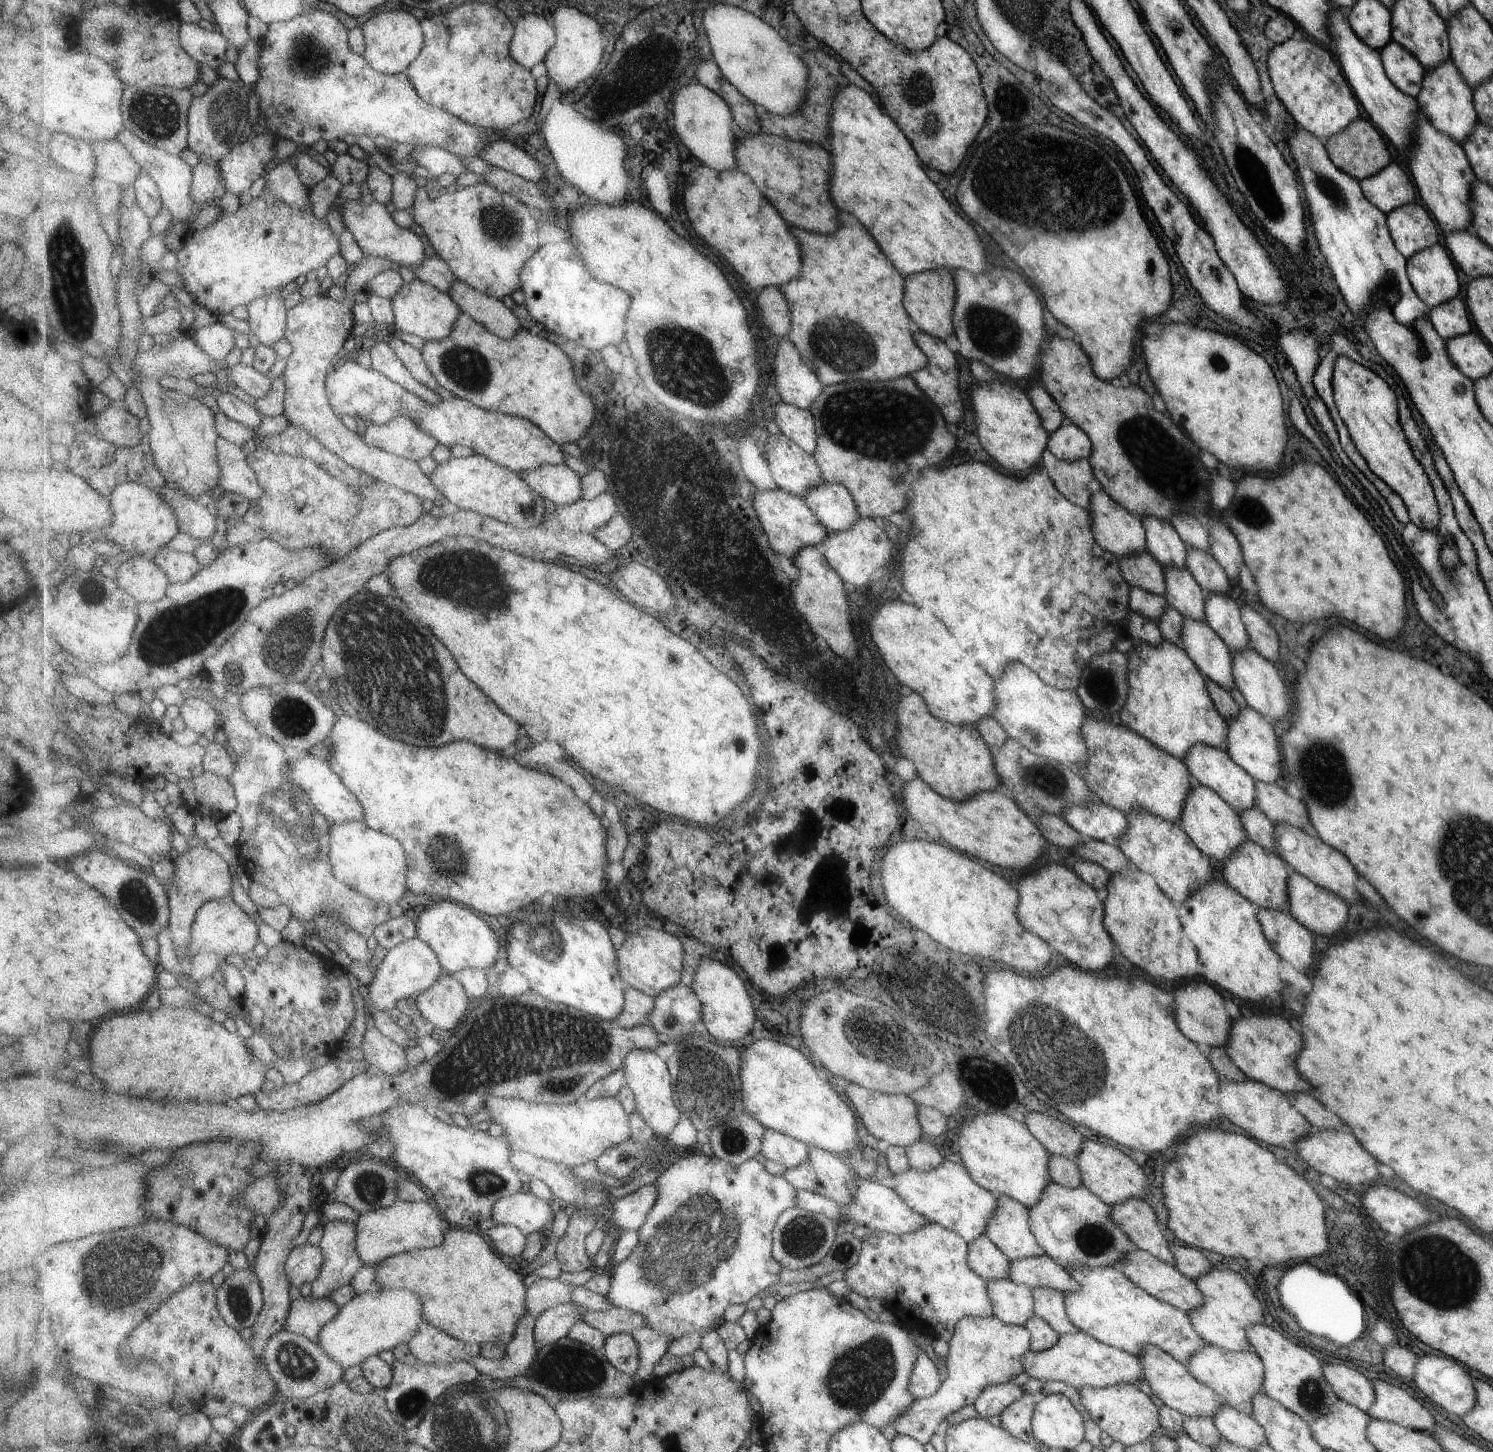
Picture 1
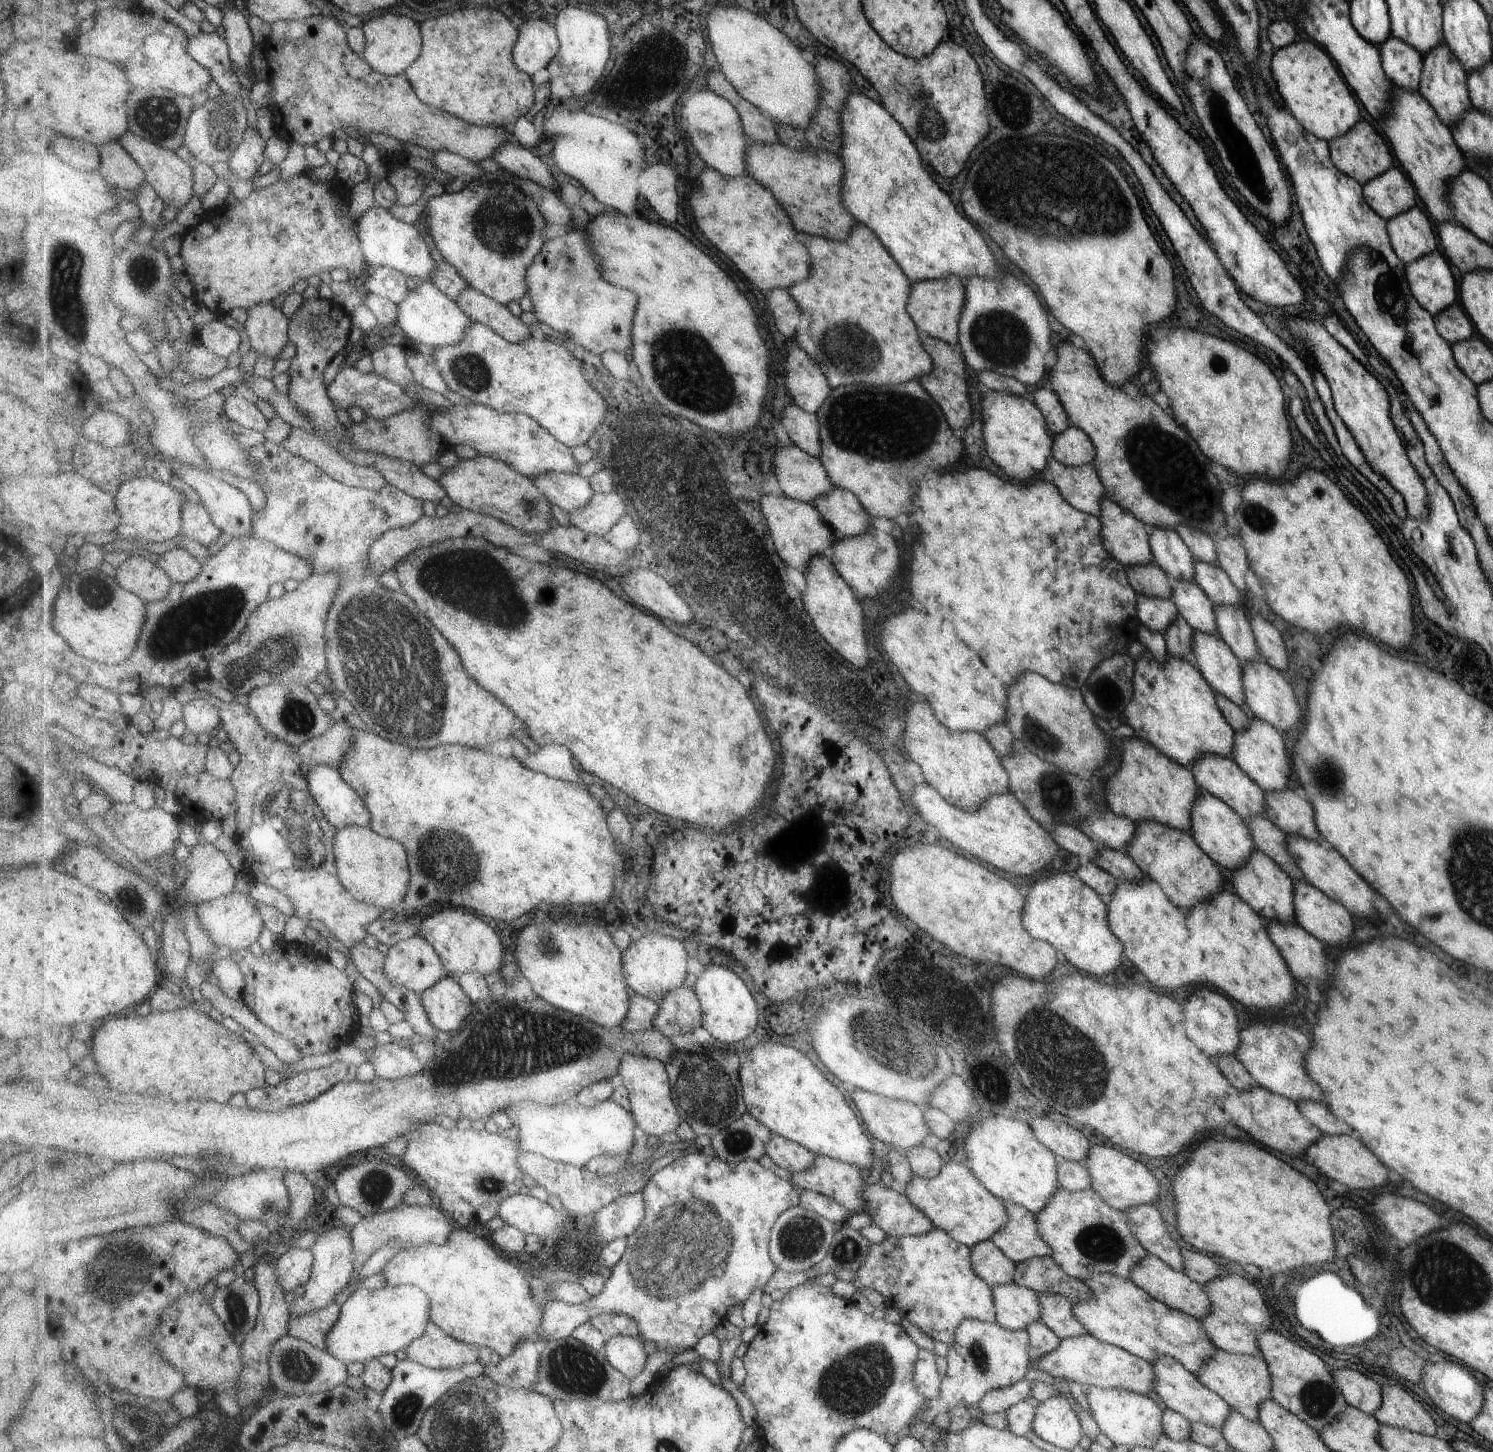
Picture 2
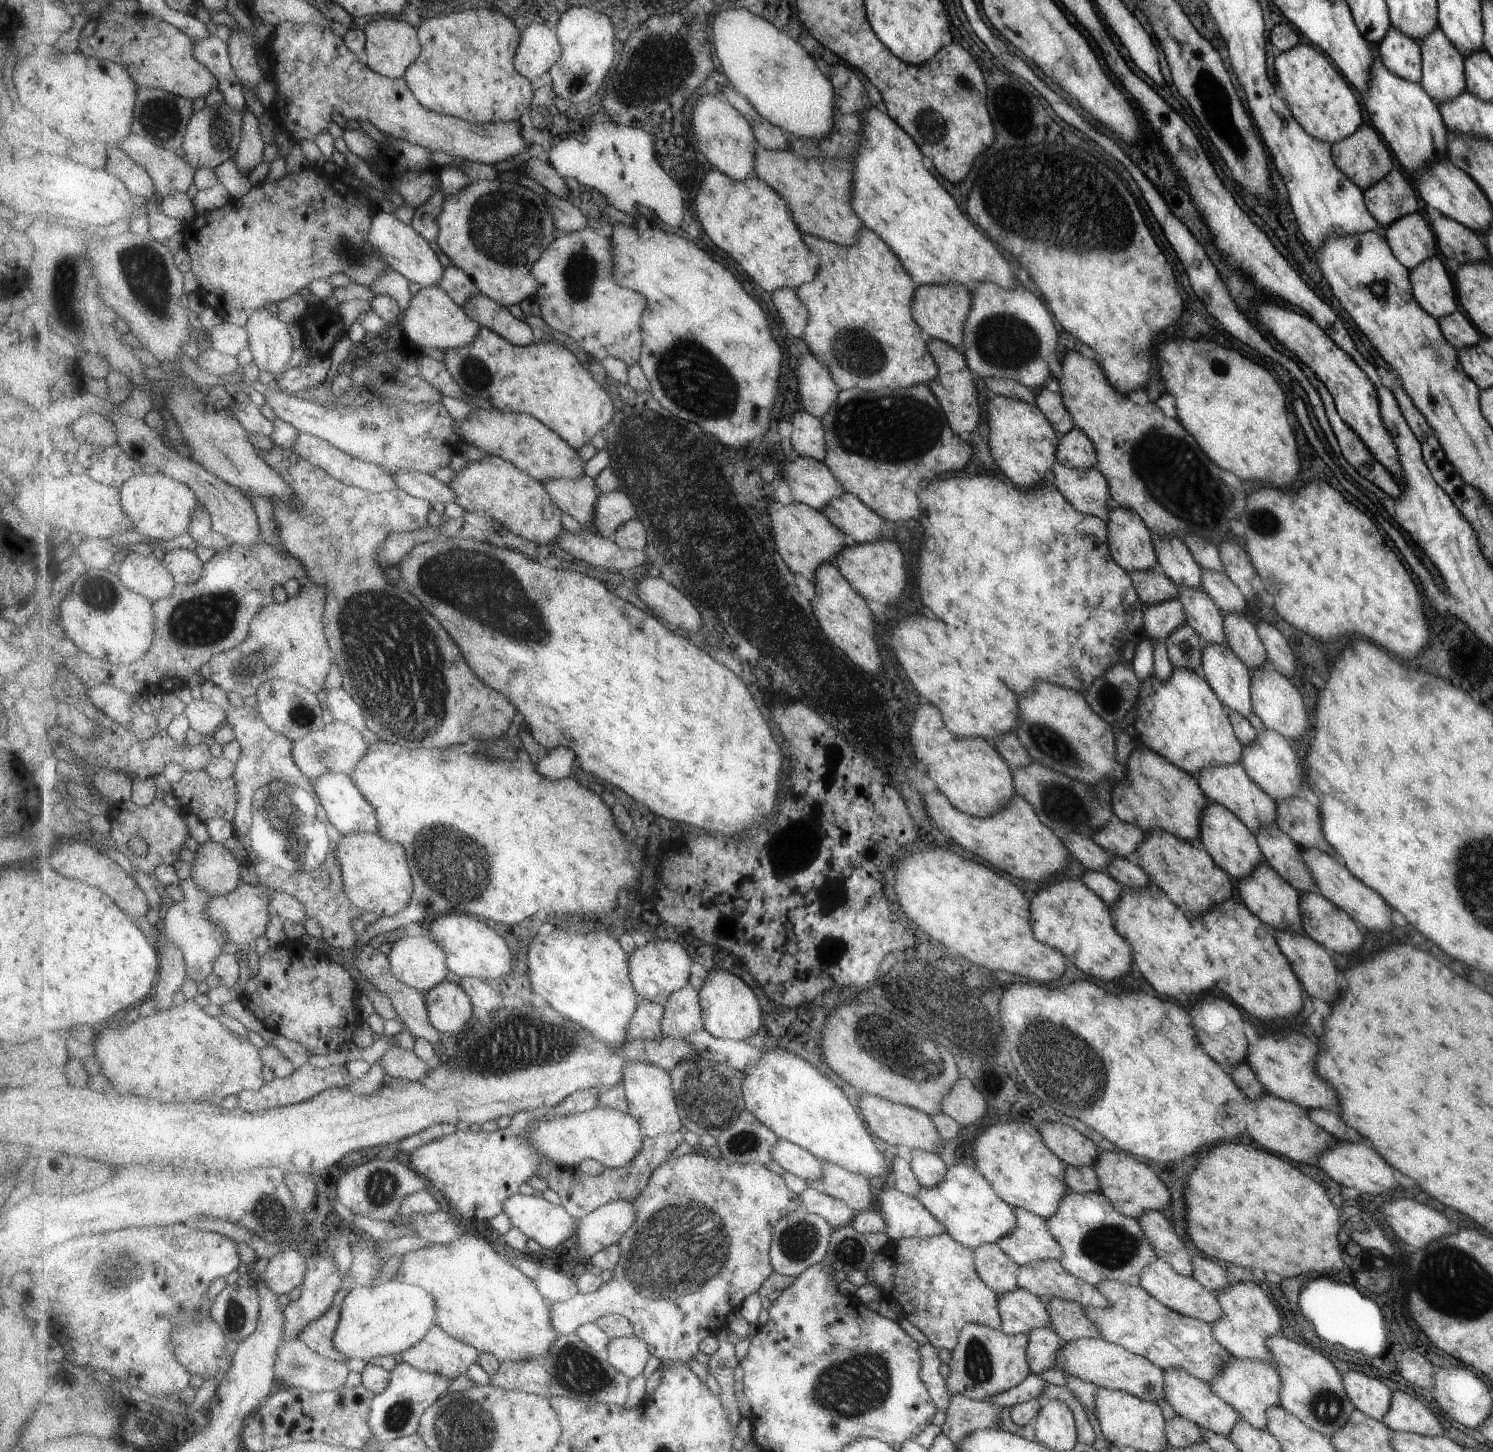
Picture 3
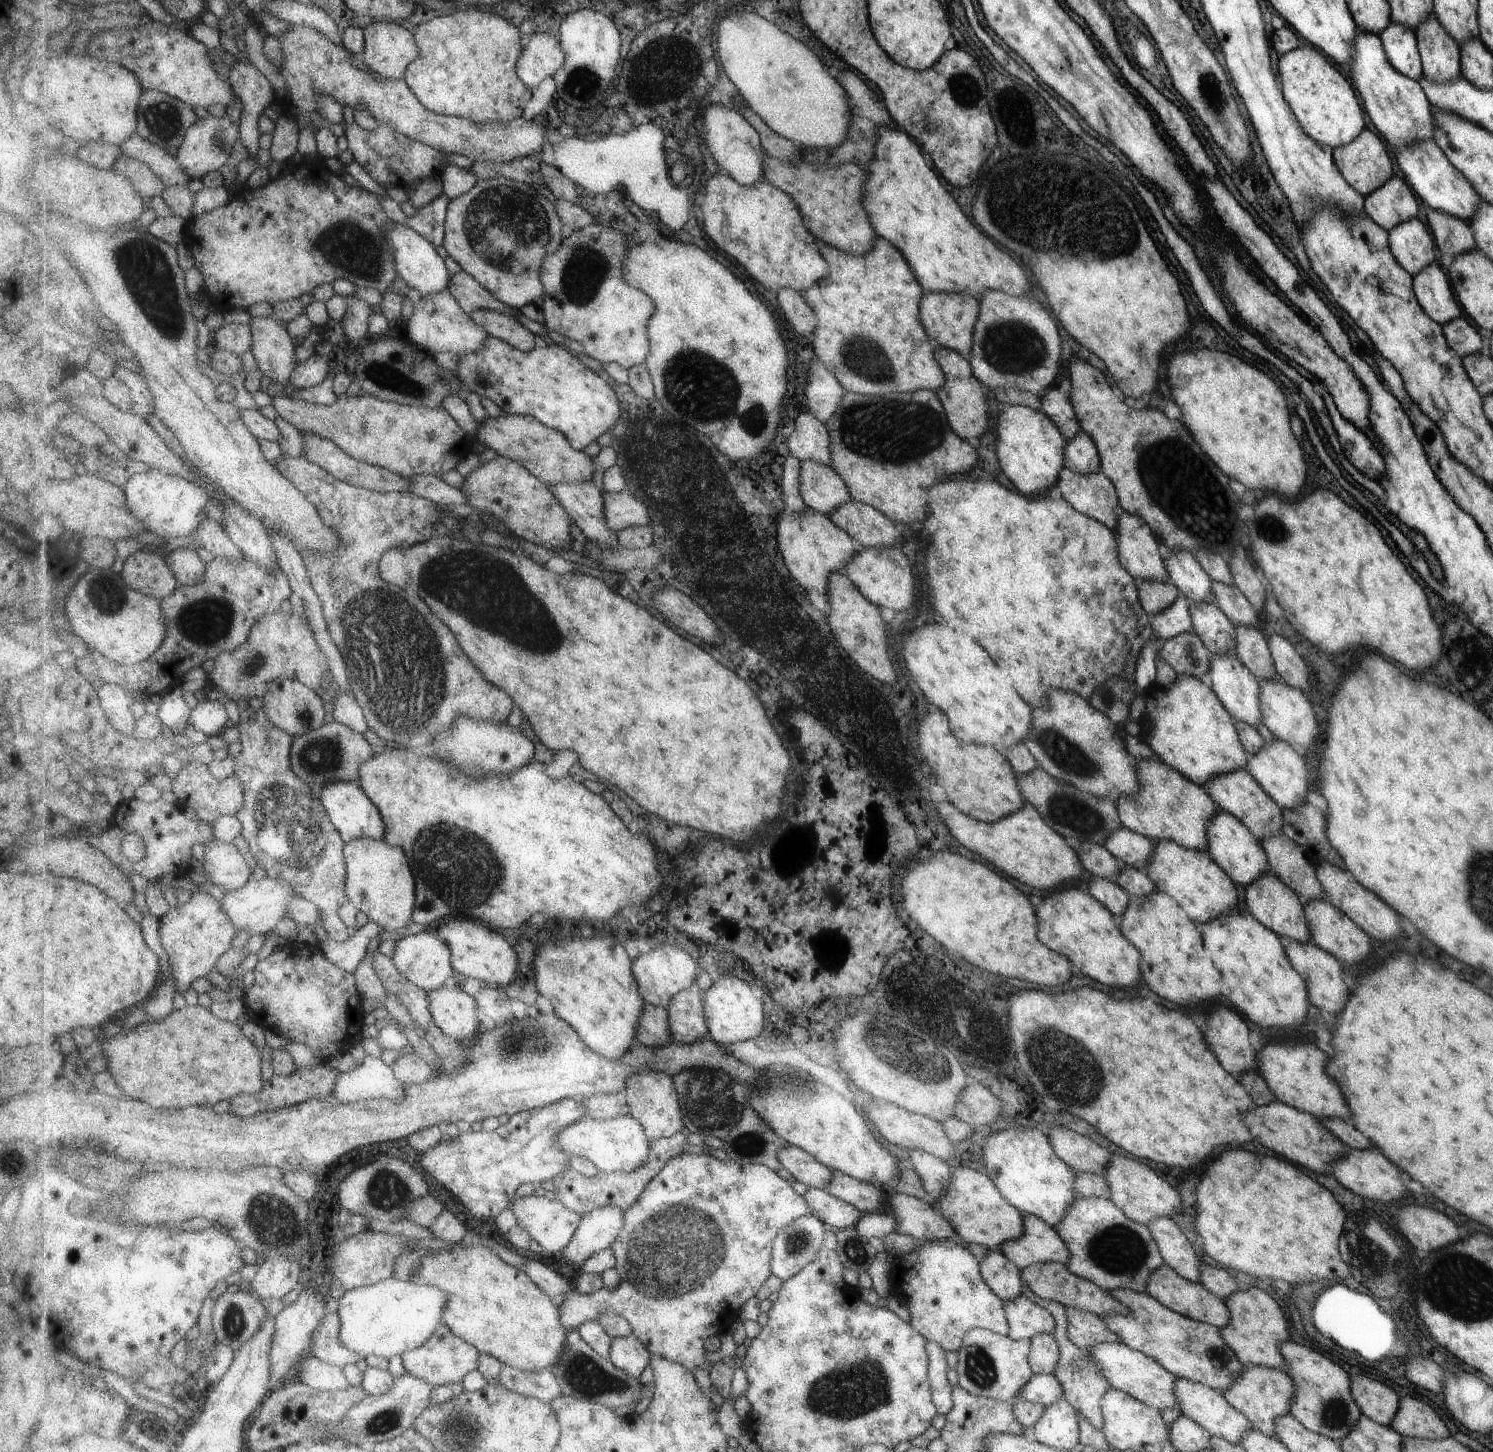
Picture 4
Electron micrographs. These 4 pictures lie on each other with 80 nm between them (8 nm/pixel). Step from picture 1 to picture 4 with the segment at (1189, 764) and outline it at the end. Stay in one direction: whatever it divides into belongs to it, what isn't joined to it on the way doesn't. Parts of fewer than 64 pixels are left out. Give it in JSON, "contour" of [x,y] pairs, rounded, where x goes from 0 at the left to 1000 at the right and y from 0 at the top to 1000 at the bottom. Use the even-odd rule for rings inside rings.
{"contour":[[[834,529],[811,535],[806,543],[815,554],[815,559],[829,563],[843,579],[858,573],[859,557]]]}

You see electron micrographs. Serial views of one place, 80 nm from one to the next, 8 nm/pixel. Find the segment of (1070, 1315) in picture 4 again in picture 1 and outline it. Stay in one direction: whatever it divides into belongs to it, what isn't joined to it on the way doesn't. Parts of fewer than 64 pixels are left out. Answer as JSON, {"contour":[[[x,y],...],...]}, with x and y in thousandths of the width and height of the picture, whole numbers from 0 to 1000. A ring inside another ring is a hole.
{"contour":[[[693,886],[691,890],[693,893],[693,906],[701,910],[701,912],[709,919],[709,921],[723,916],[717,912],[713,903],[713,893],[711,890],[700,886]]]}

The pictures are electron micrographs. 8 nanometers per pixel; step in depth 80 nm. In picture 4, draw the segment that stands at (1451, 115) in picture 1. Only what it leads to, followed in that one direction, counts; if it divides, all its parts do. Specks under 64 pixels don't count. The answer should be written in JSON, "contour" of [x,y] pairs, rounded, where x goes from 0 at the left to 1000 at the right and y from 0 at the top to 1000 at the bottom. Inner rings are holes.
{"contour":[[[958,8],[947,20],[950,37],[952,43],[952,52],[957,56],[968,58],[979,52],[977,31]]]}

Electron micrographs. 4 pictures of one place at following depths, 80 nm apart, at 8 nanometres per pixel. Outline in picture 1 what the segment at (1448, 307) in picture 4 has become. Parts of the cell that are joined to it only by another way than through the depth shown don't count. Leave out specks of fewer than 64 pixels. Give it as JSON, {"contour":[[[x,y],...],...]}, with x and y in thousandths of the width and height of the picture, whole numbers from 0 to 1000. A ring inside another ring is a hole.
{"contour":[[[964,168],[944,176],[942,189],[950,205],[957,212],[973,206],[977,201],[975,183]]]}

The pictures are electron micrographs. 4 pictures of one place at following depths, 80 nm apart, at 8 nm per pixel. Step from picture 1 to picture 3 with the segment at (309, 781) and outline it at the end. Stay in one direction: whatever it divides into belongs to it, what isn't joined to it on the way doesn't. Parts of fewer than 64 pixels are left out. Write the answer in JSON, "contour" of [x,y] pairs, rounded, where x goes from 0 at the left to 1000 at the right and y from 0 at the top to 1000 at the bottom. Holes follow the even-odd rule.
{"contour":[[[220,531],[211,537],[210,539],[211,539],[211,544],[212,547],[214,548],[214,553],[219,557],[222,566],[230,575],[234,575],[236,573],[254,573],[251,556],[245,548],[243,548],[243,546],[234,533]]]}

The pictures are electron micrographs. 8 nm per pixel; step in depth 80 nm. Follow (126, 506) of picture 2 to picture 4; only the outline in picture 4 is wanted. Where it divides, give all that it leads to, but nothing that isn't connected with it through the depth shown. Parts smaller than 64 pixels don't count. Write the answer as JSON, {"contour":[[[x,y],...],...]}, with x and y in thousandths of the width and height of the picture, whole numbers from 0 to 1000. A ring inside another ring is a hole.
{"contour":[[[102,322],[99,325],[90,326],[83,335],[83,337],[85,339],[85,348],[88,353],[96,358],[96,361],[101,364],[102,367],[109,366],[115,371],[131,368],[135,360],[139,358],[137,348],[142,344],[136,335]]]}

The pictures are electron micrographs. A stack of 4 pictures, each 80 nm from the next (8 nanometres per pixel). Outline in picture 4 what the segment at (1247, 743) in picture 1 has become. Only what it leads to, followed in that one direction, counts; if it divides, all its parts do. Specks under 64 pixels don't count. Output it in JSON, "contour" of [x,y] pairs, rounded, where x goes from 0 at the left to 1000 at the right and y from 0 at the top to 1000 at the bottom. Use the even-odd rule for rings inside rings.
{"contour":[[[853,509],[850,511],[847,510],[845,516],[842,518],[835,520],[834,530],[845,541],[845,543],[853,550],[857,557],[864,557],[871,553],[875,553],[874,547],[876,546],[877,530],[874,525],[871,523],[871,519],[869,521],[865,514],[862,510]]]}

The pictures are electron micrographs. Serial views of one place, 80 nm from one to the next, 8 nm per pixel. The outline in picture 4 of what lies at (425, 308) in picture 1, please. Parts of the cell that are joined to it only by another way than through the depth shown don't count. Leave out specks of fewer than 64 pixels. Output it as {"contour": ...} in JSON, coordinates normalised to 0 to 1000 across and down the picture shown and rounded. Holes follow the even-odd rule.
{"contour":[[[301,200],[298,201],[293,201],[293,202],[287,202],[286,205],[283,205],[277,209],[277,218],[275,220],[273,220],[273,225],[271,229],[271,231],[273,232],[275,235],[277,235],[283,240],[292,244],[294,242],[302,242],[306,244],[315,244],[315,242],[321,242],[325,240],[326,234],[328,231],[324,224],[319,223],[318,220],[313,216],[307,207],[303,204]],[[286,207],[290,208],[291,213],[286,215],[285,213],[285,209]]]}

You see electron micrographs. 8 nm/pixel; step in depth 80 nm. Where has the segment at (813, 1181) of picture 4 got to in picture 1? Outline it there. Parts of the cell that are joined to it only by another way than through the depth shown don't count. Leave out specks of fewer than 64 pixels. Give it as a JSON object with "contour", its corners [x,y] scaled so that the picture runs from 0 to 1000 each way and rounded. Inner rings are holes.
{"contour":[[[513,778],[510,794],[514,798],[524,801],[528,805],[535,803],[541,799],[543,789],[521,778]]]}

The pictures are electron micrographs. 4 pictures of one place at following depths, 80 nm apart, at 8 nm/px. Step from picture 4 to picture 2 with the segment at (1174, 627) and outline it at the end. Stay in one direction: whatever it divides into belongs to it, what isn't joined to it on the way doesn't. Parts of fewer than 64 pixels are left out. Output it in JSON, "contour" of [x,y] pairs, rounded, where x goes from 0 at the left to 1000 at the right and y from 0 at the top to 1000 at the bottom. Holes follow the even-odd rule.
{"contour":[[[762,410],[761,421],[762,428],[770,432],[770,434],[778,436],[790,423],[783,413],[776,413]]]}

